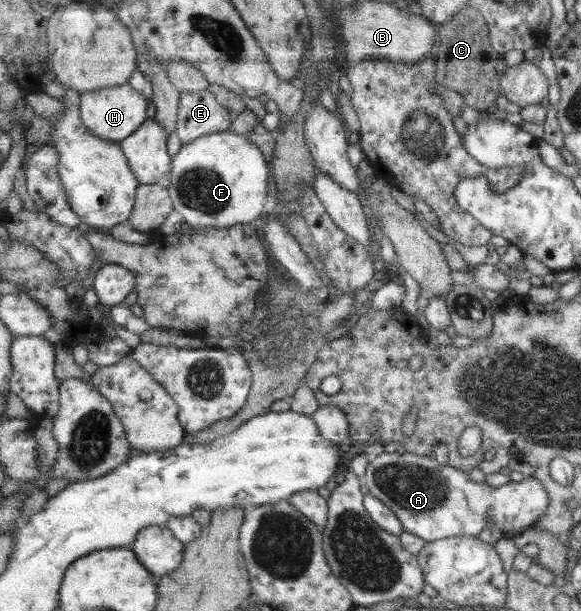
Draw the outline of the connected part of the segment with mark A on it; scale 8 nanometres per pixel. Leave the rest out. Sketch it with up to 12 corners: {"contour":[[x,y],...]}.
{"contour":[[406,450],[364,483],[426,542],[513,538],[549,506],[531,476],[492,487]]}

